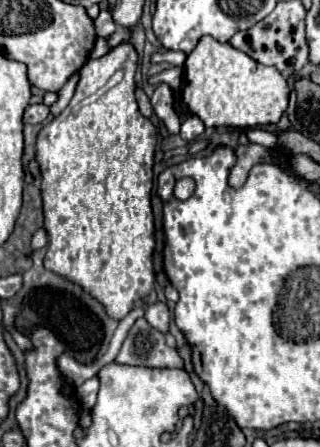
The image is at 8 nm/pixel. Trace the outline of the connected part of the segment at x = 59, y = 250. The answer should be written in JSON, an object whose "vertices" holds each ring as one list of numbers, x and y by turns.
{"vertices":[[121,44,99,60,87,60,87,64,79,70,81,80,79,80,79,86,69,106,59,116,55,116,49,124,45,124,41,132,37,134,37,162,41,168,41,198,43,198,45,230,49,234,49,246,47,246,49,250,45,256,45,268,77,284,83,292,91,294,97,302,103,304,105,314,115,320,125,318,133,310,137,300,143,300,149,296,155,284,155,270,153,270,155,228,153,228,153,212,151,212,151,190,153,190,153,156,155,156,155,146,157,146,157,130,149,122,149,118,141,116,139,112,137,100,135,100,135,80,133,80,135,68,137,68,137,52,131,44]]}

